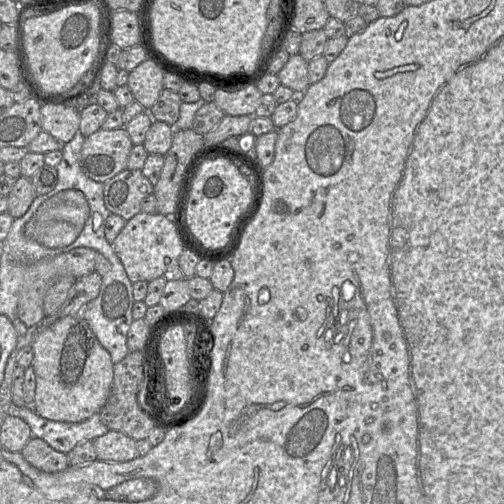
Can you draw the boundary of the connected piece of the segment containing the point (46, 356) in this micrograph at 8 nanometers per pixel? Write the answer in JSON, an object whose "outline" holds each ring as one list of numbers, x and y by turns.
{"outline":[[81,313,56,321,31,346,34,352,31,366,36,375,33,409,38,415,78,423,100,412,111,391,114,364]]}

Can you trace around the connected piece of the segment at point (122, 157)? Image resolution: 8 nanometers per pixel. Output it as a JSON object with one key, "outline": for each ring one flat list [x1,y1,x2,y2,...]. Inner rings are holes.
{"outline":[[102,129,84,138,80,167,91,179,106,182,127,168,133,142,125,129]]}

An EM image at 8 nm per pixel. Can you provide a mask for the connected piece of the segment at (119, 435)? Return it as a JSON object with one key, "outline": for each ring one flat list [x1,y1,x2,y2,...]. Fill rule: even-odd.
{"outline":[[109,430,92,442,97,460,100,461,126,462,140,456,136,449,136,441,119,431]]}

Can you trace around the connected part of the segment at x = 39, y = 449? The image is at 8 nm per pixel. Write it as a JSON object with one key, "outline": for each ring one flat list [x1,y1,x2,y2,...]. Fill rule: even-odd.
{"outline":[[32,437,20,453,29,464,46,473,60,472,69,467,67,454,53,449,46,441,37,437]]}

